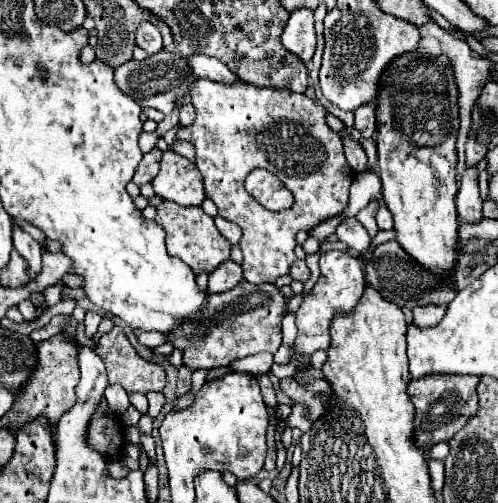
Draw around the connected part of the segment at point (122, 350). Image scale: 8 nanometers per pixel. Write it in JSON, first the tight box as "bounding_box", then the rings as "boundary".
{"bounding_box":[96,326,166,394],"boundary":[[[114,326],[110,332],[102,334],[98,344],[96,344],[96,354],[102,358],[102,362],[106,364],[106,372],[108,372],[108,382],[110,384],[120,384],[126,392],[140,392],[140,394],[148,394],[148,392],[160,392],[166,384],[166,374],[160,366],[156,366],[154,362],[142,360],[136,350],[132,348],[132,344],[128,342],[128,338],[124,336],[120,326]]]}

